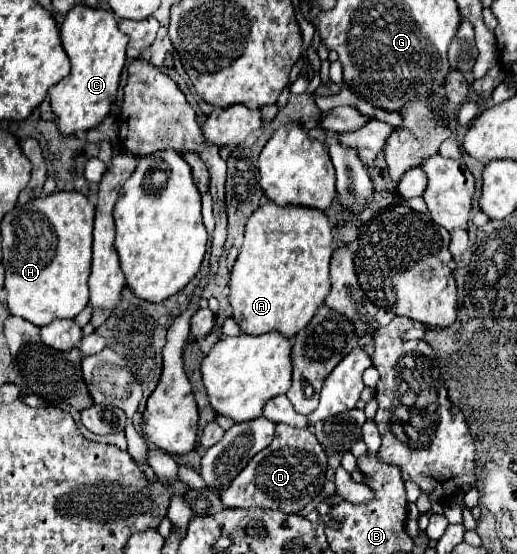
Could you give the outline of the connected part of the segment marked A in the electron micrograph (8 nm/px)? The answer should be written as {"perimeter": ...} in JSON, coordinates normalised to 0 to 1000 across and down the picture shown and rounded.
{"perimeter":[[[516,365],[493,379],[474,408],[474,433],[462,462],[451,477],[443,502],[443,549],[451,556],[451,574],[470,603],[516,603],[540,599],[551,610],[567,610],[602,574],[609,560],[629,545],[640,505],[636,505],[636,466],[644,451],[644,415],[632,390],[621,379],[594,379],[586,372],[532,372]]]}

